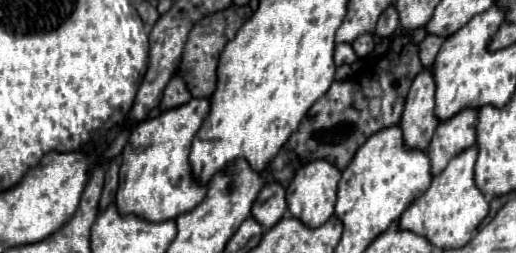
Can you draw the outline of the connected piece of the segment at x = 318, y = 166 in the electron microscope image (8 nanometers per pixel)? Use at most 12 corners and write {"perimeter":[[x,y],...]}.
{"perimeter":[[300,167],[286,189],[292,217],[312,229],[334,213],[340,171]]}

